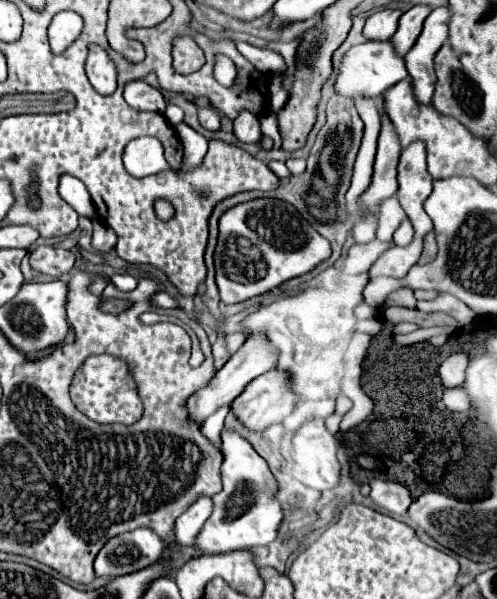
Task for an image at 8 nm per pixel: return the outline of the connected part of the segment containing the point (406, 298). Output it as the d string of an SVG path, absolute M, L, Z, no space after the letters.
M398 288L396 292L392 292L386 300L384 300L384 304L382 304L382 308L378 308L376 310L376 314L378 312L384 312L386 308L391 306L400 306L405 308L415 308L417 300L414 297L413 291L408 288Z

